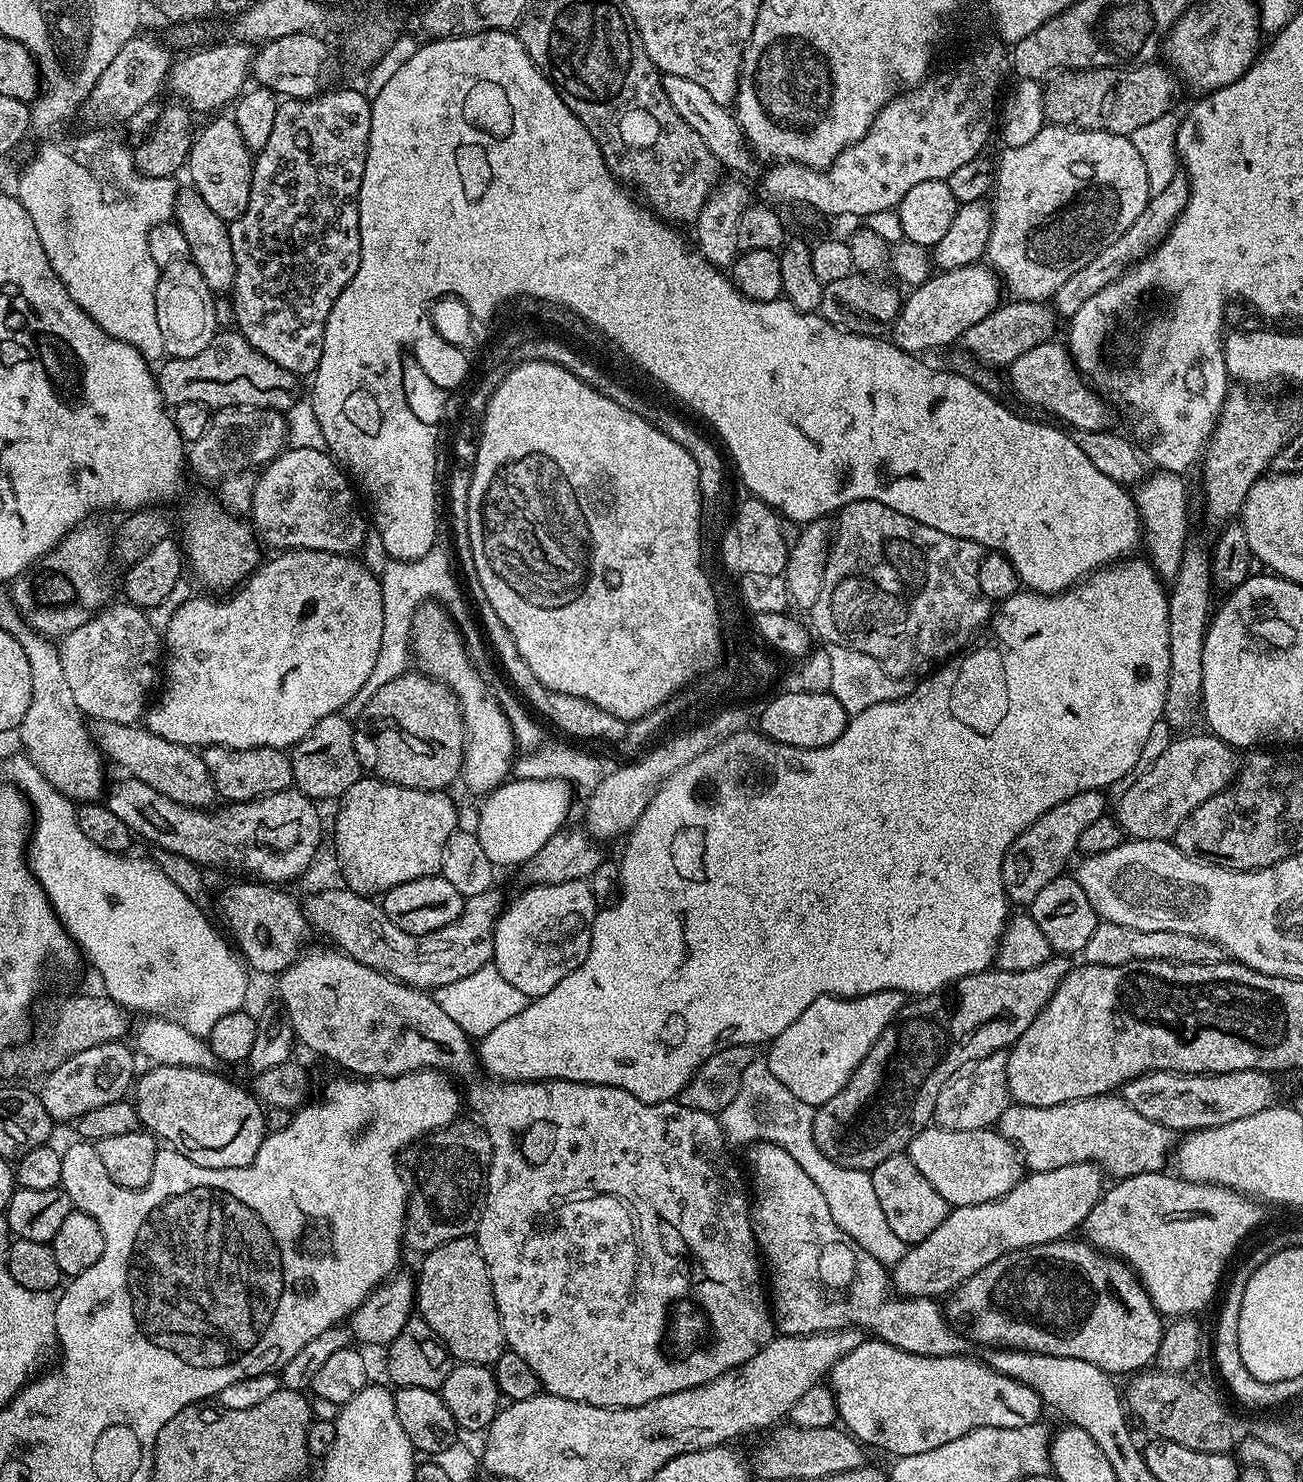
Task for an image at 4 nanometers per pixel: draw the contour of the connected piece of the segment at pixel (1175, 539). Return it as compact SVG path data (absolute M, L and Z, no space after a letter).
M1156 470L1153 473L1153 476L1151 473L1135 485L1134 507L1140 512L1142 540L1145 545L1148 543L1147 555L1157 569L1163 570L1167 564L1179 566L1185 547L1189 543L1188 496L1183 475L1163 470Z

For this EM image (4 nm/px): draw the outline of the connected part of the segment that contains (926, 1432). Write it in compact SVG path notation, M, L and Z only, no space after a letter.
M875 1338L865 1339L846 1358L842 1358L832 1368L830 1373L830 1387L836 1396L836 1415L839 1423L851 1435L855 1436L861 1444L881 1448L889 1452L892 1458L909 1456L910 1454L926 1454L926 1450L934 1450L938 1446L946 1446L946 1442L954 1442L954 1438L962 1438L962 1434L970 1434L970 1430L979 1428L1021 1428L1027 1424L1035 1424L1041 1419L1040 1411L1045 1411L1046 1405L1030 1386L1018 1382L1014 1378L1006 1378L1006 1374L998 1374L983 1359L971 1360L971 1355L961 1354L959 1356L923 1356L922 1354L910 1354L901 1348L895 1348L893 1344L887 1344L884 1340Z

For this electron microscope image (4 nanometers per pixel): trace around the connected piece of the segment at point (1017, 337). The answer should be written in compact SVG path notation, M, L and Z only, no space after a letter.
M1015 299L1007 302L1001 303L986 318L968 328L962 337L962 344L992 368L1007 367L1019 355L1044 343L1054 334L1054 322L1058 320L1054 308L1045 301Z

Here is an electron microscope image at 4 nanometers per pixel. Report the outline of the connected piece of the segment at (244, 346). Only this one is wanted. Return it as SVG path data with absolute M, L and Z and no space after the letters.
M217 331L216 337L194 358L168 358L159 365L156 384L165 405L198 402L209 410L226 407L260 407L286 410L294 406L301 381L266 358L239 331Z

